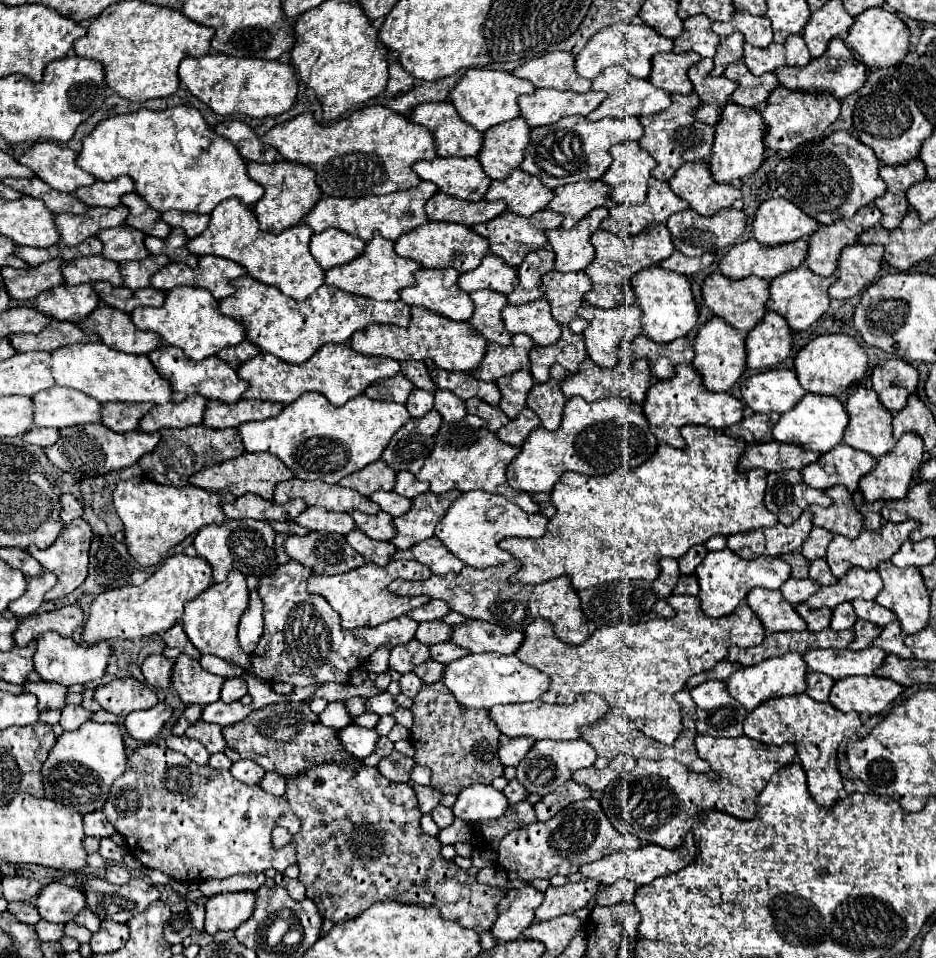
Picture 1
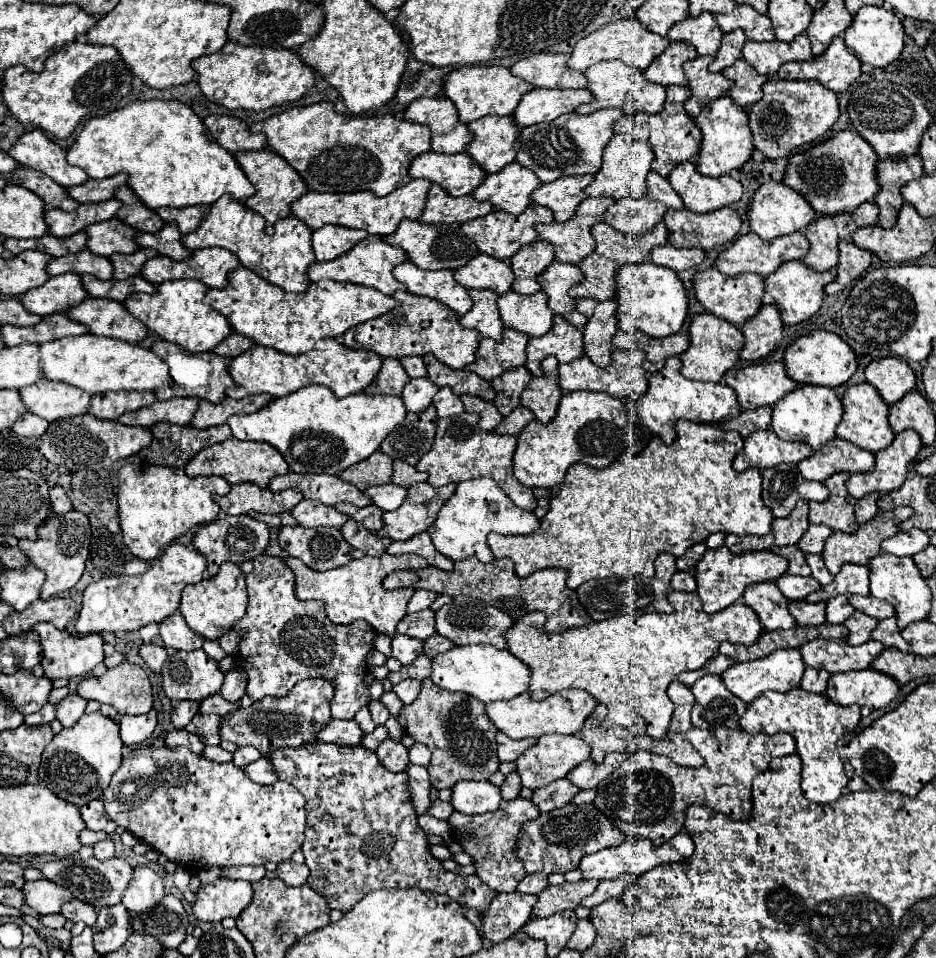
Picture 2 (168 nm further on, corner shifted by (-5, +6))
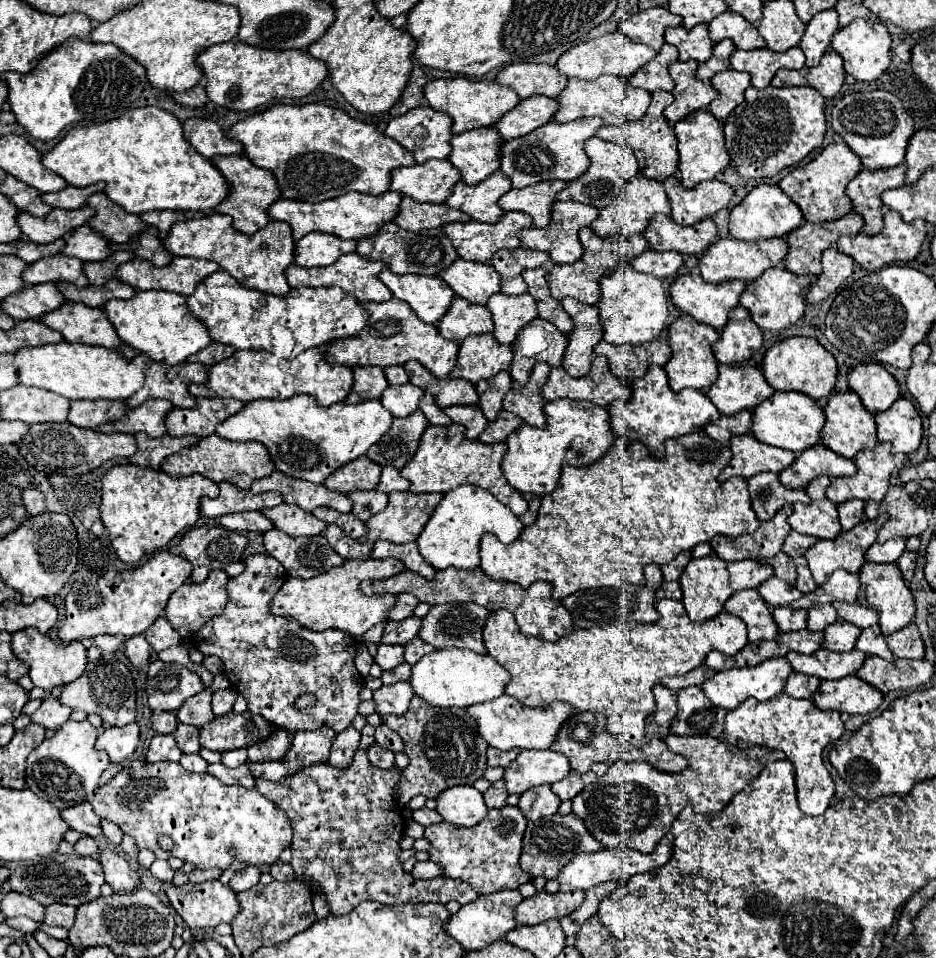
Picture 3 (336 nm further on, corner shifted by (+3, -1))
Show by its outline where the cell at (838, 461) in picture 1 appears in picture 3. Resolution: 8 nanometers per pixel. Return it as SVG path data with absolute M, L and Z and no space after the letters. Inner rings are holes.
M818 443L798 453L794 465L786 467L786 471L782 471L778 477L784 487L798 489L798 487L806 487L808 481L812 481L818 475L836 479L842 475L854 475L854 469L856 465L850 459L840 457L828 447L824 447L822 443Z

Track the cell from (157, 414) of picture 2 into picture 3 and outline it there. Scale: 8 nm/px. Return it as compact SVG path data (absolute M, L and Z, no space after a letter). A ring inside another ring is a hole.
M150 399L138 405L136 409L130 409L122 419L104 423L102 427L98 427L98 431L106 435L112 435L112 433L132 433L134 435L138 431L144 431L150 437L158 437L166 433L164 419L170 409L172 405L166 399Z

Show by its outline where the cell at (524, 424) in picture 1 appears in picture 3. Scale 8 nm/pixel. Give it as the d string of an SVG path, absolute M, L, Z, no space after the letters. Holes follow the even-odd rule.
M500 411L498 413L498 419L488 423L486 429L482 431L482 435L478 437L482 443L498 443L498 441L504 441L518 425L522 425L522 419L514 413L508 413L508 411Z

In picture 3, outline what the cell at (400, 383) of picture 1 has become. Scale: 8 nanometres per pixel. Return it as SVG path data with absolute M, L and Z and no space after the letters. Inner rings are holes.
M354 367L354 385L346 397L346 403L358 403L366 399L380 399L388 387L384 371L380 367Z

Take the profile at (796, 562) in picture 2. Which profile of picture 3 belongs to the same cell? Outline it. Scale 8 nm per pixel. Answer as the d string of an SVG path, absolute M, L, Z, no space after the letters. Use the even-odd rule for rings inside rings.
M780 551L778 555L774 555L770 559L764 559L764 561L774 569L776 577L780 577L786 583L794 585L794 581L796 581L796 561L794 559L790 559L786 553Z

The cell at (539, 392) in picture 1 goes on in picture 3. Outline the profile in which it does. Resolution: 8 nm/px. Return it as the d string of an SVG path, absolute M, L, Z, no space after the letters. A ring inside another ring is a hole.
M536 363L534 371L530 373L530 379L526 385L514 385L506 395L502 407L518 417L522 417L524 423L532 427L544 427L544 399L542 399L542 385L546 383L550 373L548 363Z

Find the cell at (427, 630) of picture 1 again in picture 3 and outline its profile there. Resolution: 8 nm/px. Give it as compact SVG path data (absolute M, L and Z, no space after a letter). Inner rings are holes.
M410 617L410 619L402 619L398 621L388 621L382 633L382 643L390 643L390 645L406 645L408 641L412 641L418 635L418 627L420 627L420 619L418 617Z

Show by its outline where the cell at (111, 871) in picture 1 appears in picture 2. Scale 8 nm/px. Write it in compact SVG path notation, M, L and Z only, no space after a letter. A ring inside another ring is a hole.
M108 838L108 840L104 840L104 842L98 842L98 844L94 844L94 858L98 858L98 860L110 860L110 858L114 858L116 856L116 852L114 852L114 842Z

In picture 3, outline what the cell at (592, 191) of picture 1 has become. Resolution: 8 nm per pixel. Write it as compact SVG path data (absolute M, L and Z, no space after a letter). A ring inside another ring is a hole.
M546 181L534 183L524 189L510 189L502 195L500 207L504 211L522 211L532 217L532 225L546 227L550 223L550 207L556 201L558 191L566 187L564 181Z

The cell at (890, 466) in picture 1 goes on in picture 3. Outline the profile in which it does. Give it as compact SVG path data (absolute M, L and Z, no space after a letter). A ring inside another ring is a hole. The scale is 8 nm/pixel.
M878 443L874 449L862 449L856 457L856 473L850 477L836 477L826 489L826 497L840 505L848 499L880 503L888 491L888 481L896 469L890 443Z

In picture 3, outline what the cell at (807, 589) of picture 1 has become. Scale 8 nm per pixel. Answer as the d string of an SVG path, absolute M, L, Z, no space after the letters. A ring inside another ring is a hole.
M770 577L766 583L762 583L758 587L758 593L760 597L772 605L772 607L780 607L780 605L788 605L790 601L794 599L800 599L802 593L794 587L794 585L788 585L786 581L778 579L778 577Z

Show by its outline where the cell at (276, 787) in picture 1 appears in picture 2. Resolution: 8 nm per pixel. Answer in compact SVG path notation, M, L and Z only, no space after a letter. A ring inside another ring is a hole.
M264 756L260 760L256 760L254 764L248 764L244 772L254 782L258 782L258 784L274 784L274 782L278 782L278 776L274 772L274 766L270 766L270 762Z

